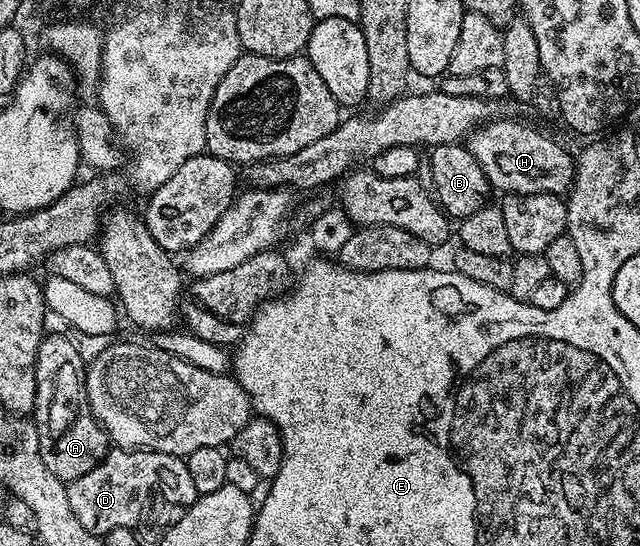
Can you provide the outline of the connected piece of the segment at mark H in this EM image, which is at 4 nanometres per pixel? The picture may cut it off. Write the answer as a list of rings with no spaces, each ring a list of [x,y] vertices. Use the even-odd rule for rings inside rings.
[[[492,119],[475,130],[465,144],[477,163],[487,172],[487,181],[492,190],[503,195],[521,193],[566,194],[575,181],[576,158],[570,157],[551,137],[546,137],[531,125],[519,121]]]

